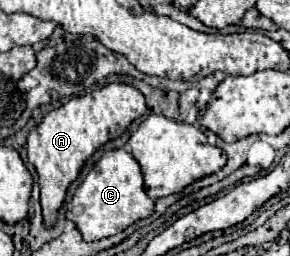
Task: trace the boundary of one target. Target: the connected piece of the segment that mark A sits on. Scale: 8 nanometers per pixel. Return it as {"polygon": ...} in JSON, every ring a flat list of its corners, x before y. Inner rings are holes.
{"polygon":[[108,84,90,94,72,98,64,106,48,112,44,120,28,134,28,160,34,164,40,178,40,204,46,228,54,226,68,186,78,178,86,160,108,140,122,136,128,124,140,118,144,112,144,96,132,84]]}

